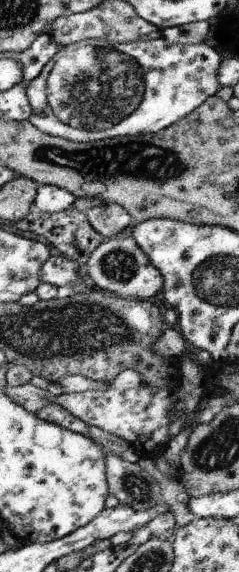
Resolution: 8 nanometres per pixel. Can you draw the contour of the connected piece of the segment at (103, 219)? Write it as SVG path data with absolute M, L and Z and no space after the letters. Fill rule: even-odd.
M107 203L85 211L89 225L105 240L120 236L133 224L129 214L116 203Z

